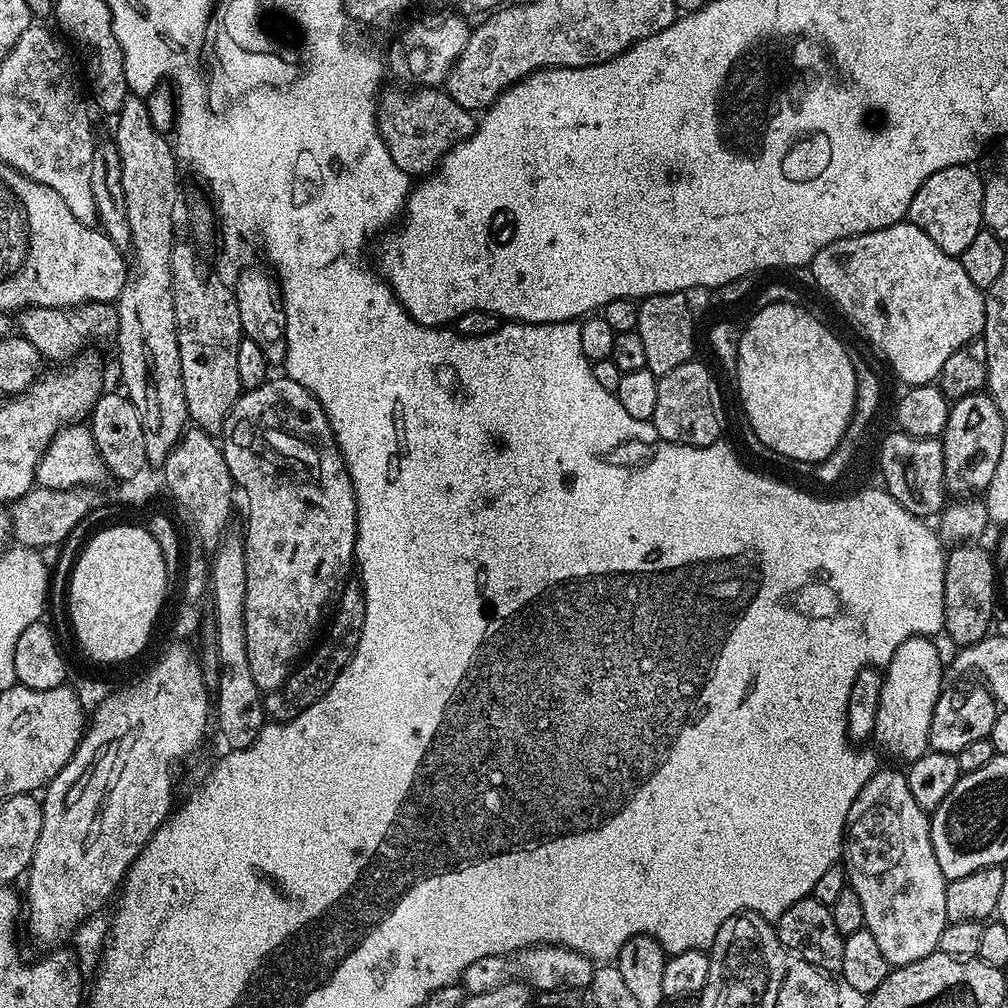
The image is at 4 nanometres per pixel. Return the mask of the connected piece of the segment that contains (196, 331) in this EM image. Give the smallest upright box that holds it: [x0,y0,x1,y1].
[172,243,242,434]

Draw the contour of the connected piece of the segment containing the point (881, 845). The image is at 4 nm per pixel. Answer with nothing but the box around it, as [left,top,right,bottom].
[842,767,949,968]

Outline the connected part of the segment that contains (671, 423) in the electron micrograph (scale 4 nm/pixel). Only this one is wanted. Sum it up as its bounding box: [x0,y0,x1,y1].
[650,359,721,448]

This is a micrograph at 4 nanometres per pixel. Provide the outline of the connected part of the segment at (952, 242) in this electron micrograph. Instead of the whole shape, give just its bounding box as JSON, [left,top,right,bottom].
[907,164,984,257]

